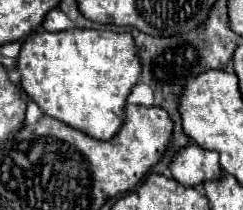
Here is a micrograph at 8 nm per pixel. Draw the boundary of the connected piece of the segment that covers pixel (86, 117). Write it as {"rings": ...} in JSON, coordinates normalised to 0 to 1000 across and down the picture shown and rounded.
{"rings":[[[280,138],[239,157],[148,148],[91,195],[91,233],[66,300],[82,338],[82,405],[107,452],[173,519],[181,548],[206,548],[296,614],[321,614],[387,662],[461,662],[502,586],[510,500],[535,424],[568,395],[576,300],[568,252],[551,243],[551,195],[535,157],[469,148],[379,148],[379,138]]]}

